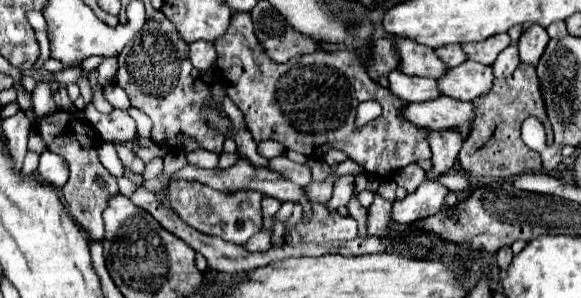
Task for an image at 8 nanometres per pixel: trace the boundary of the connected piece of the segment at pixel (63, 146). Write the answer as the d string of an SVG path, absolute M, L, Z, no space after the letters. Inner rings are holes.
M56 110L48 116L42 116L34 128L44 144L46 144L46 150L62 156L68 166L70 166L70 182L62 188L62 196L64 196L64 202L68 204L68 212L70 216L74 218L76 224L82 226L82 230L96 242L102 242L102 234L104 234L104 220L102 220L102 212L106 210L110 198L114 198L114 194L118 194L118 180L108 172L104 170L102 162L98 160L98 134L96 130L76 118L74 114L66 112L66 110ZM96 176L102 176L106 180L106 188L100 188L94 180Z

